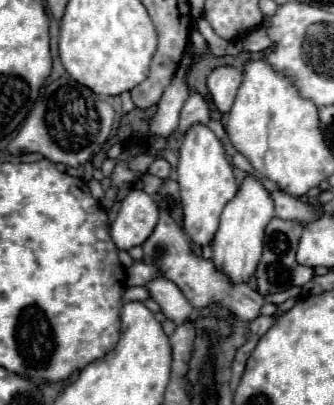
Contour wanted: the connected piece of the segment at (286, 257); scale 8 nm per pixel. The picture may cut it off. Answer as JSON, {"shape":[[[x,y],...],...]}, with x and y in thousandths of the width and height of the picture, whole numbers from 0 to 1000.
{"shape":[[[820,536],[802,551],[796,590],[790,590],[790,630],[784,630],[772,664],[766,664],[772,719],[784,728],[832,723],[832,719],[850,719],[850,714],[868,714],[868,709],[904,709],[940,684],[940,669],[928,659],[886,649],[886,610],[892,610],[898,580],[904,580],[904,560],[874,551],[874,546],[844,546],[844,541]]]}

